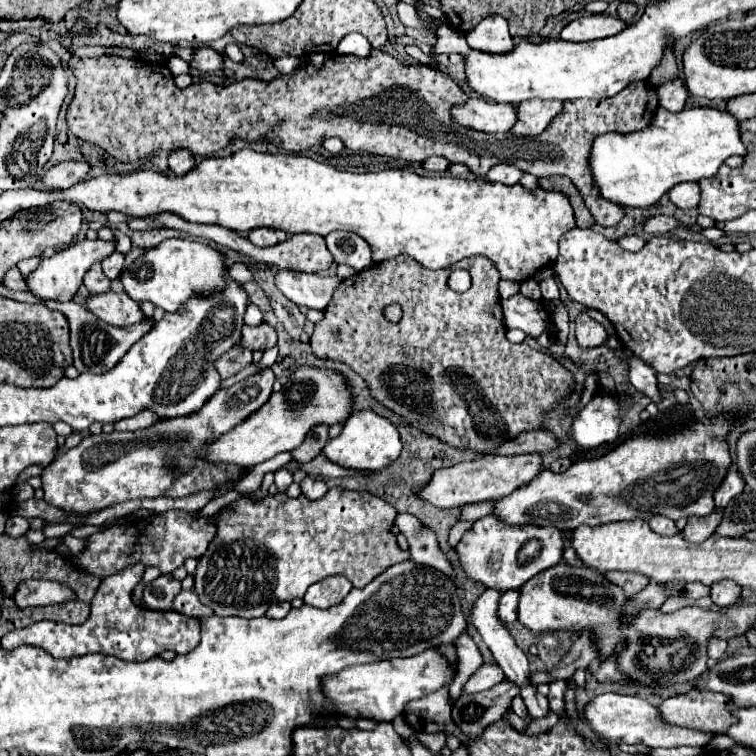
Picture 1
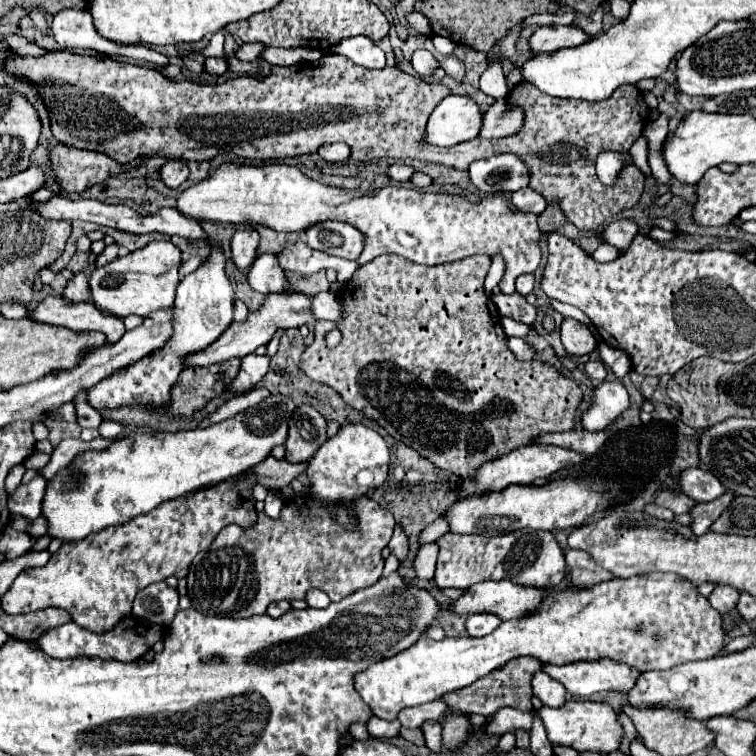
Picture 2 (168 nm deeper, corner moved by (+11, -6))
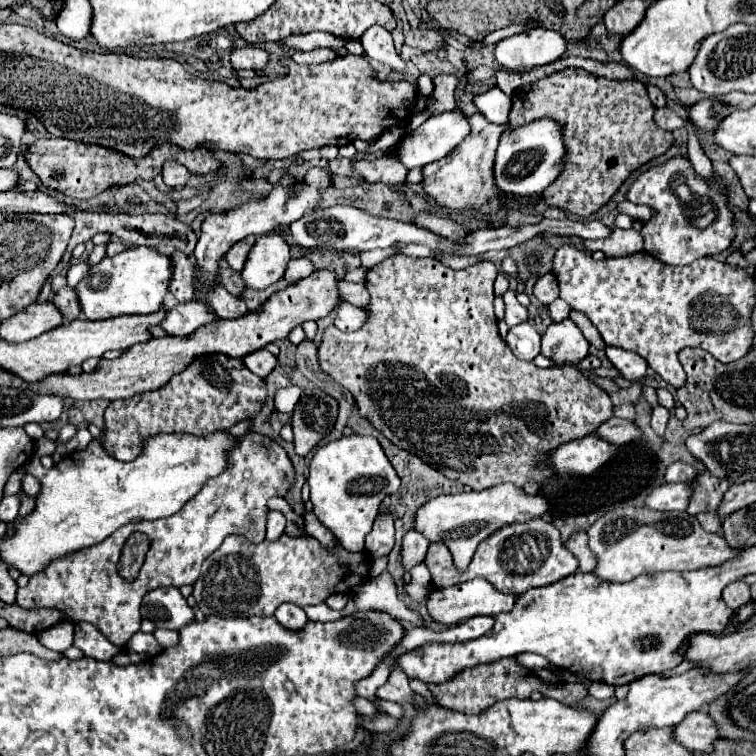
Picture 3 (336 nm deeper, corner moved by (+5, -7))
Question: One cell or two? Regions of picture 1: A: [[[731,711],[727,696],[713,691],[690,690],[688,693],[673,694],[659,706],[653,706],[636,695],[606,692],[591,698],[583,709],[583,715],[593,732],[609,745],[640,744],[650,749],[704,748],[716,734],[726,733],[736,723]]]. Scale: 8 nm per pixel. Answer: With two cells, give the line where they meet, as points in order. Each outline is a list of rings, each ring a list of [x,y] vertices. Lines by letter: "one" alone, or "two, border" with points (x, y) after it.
A: two, border (656, 706), (659, 717), (665, 723), (686, 726), (714, 735)

